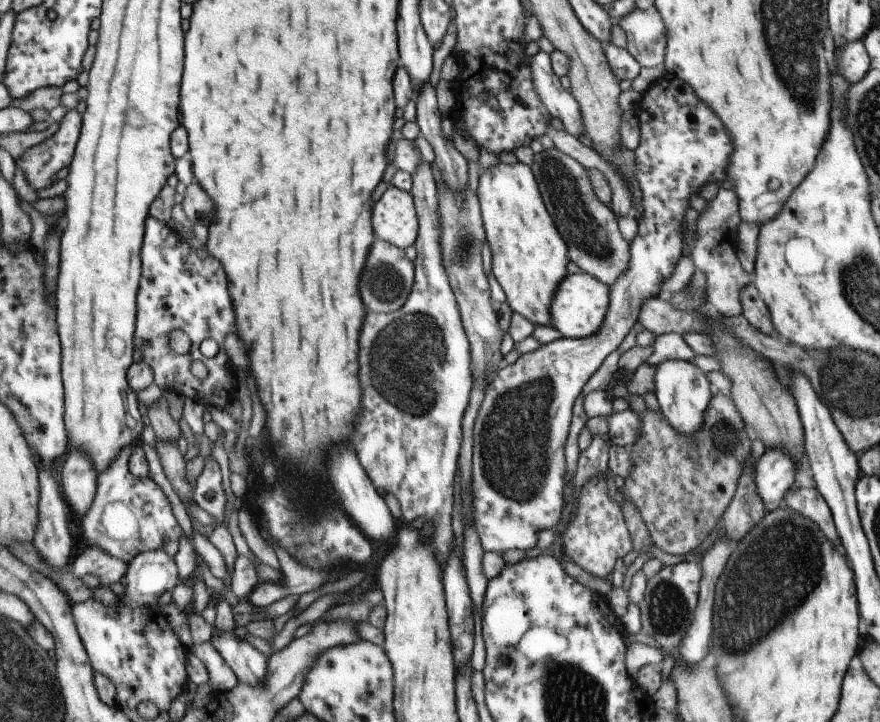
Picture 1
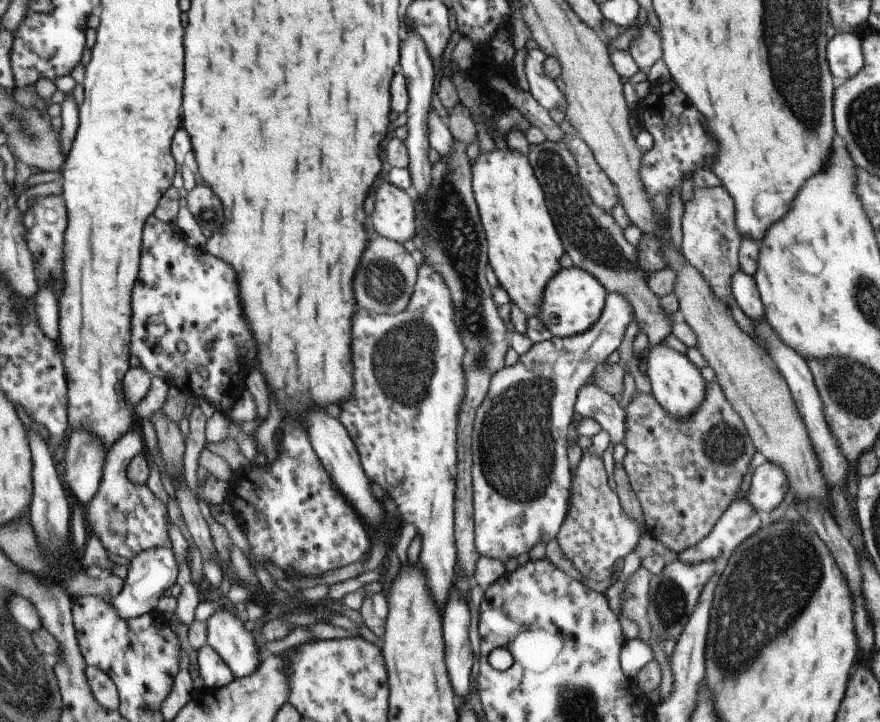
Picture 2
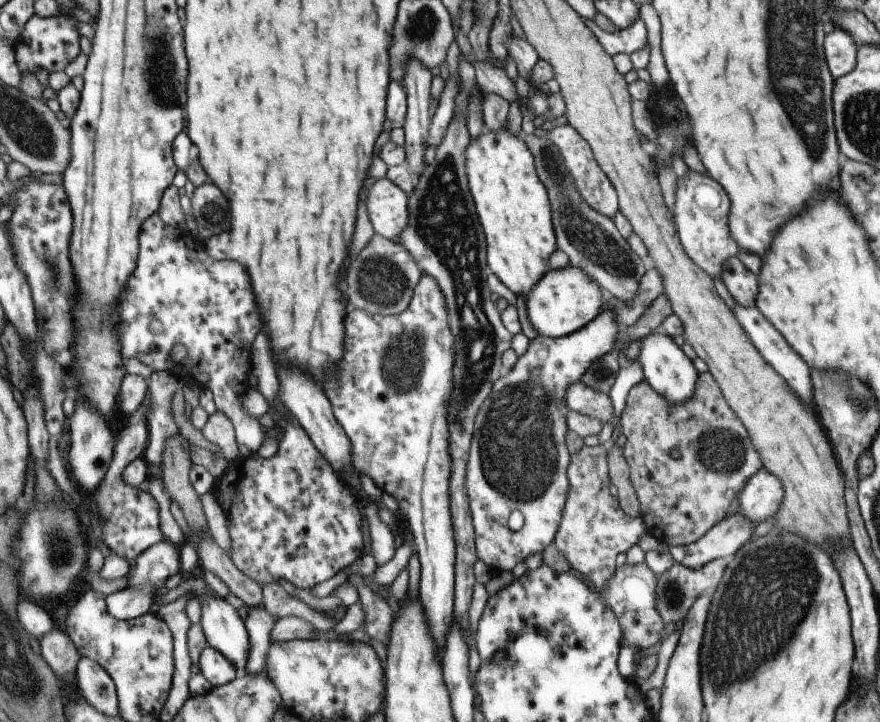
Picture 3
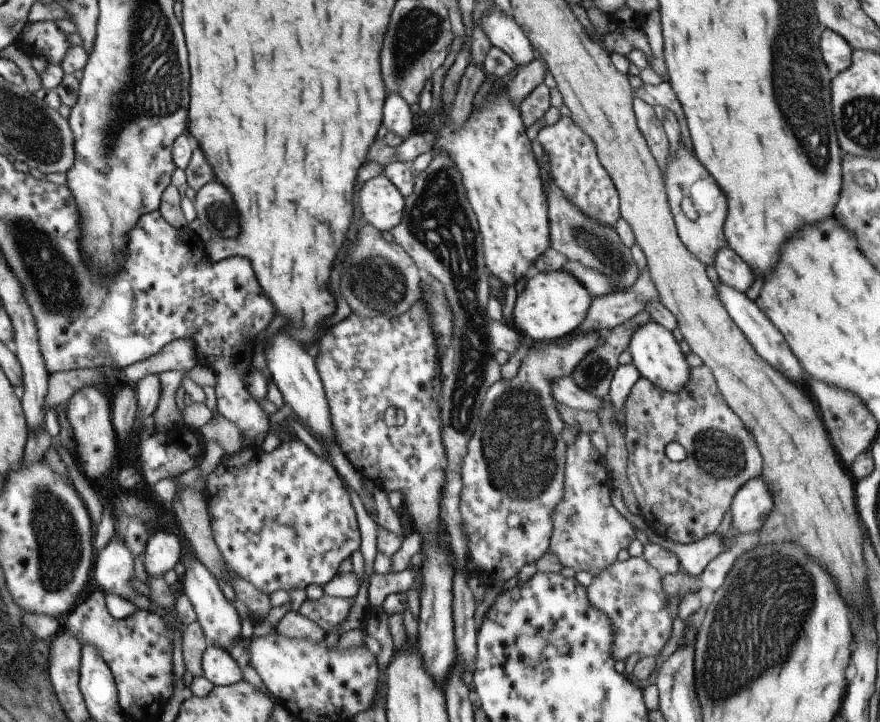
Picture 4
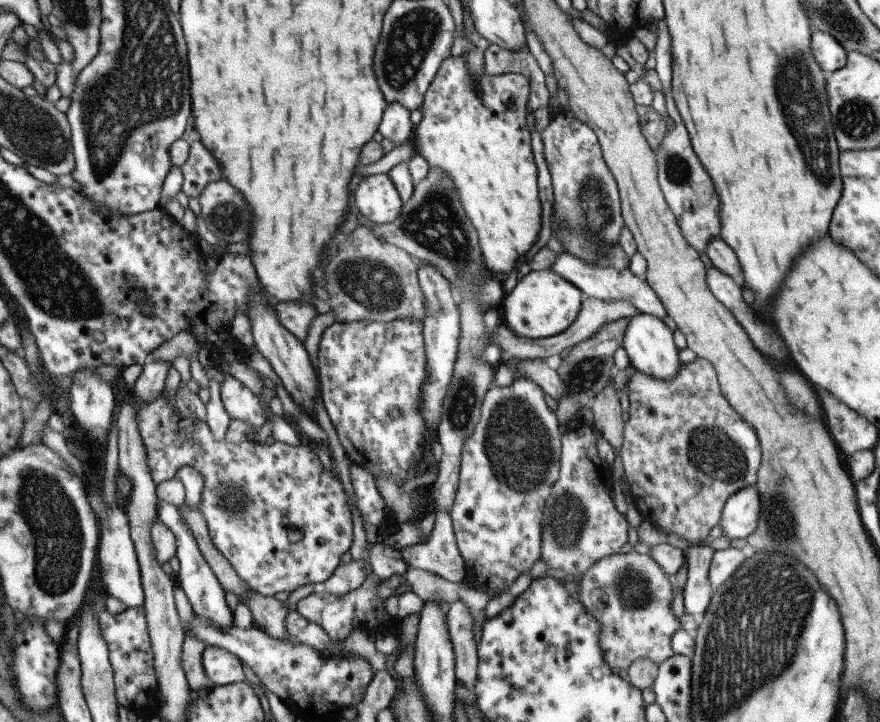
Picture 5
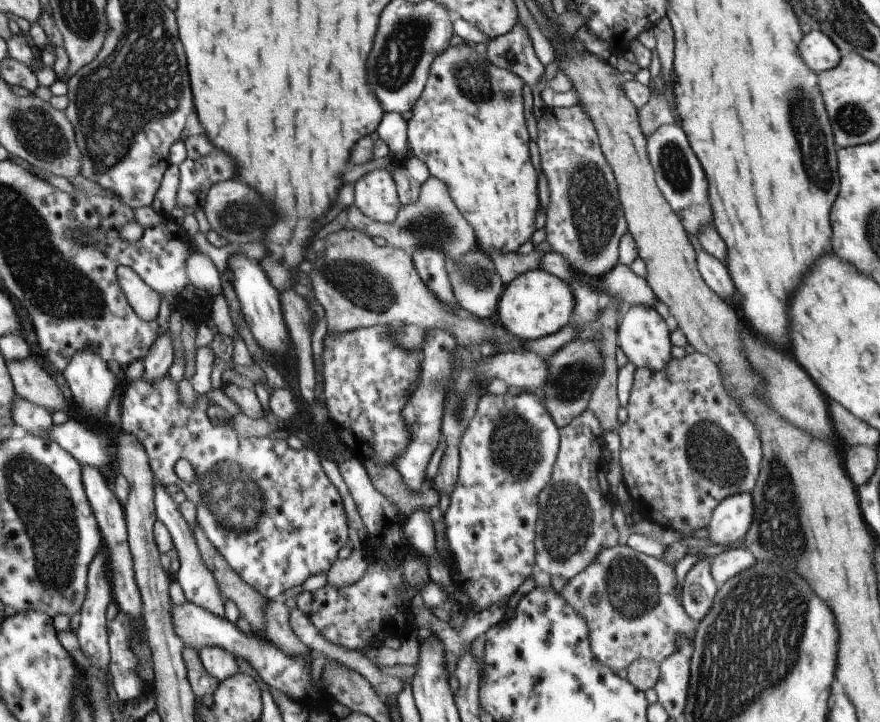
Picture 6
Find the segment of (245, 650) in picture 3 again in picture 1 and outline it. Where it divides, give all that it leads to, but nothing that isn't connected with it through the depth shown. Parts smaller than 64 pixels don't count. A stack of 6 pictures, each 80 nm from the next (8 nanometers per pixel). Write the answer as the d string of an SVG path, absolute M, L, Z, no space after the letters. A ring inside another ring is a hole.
M213 628L211 640L213 648L235 673L239 683L249 687L257 687L266 677L268 657L259 653L248 643L238 639L233 633L216 634Z

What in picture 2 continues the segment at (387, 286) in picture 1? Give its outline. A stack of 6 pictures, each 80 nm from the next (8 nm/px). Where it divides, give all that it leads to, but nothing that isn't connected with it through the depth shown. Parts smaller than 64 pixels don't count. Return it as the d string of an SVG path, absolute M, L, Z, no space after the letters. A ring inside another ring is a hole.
M375 234L375 240L367 244L361 256L361 264L357 264L357 272L353 276L357 306L384 315L402 311L410 300L417 268L418 259L406 252L401 244Z

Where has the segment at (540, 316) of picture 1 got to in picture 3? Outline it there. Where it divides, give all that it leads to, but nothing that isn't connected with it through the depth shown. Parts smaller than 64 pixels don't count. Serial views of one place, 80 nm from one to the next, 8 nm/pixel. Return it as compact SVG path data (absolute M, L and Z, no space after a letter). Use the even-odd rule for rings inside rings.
M505 122L503 128L493 133L483 128L475 138L469 137L465 146L465 180L473 200L473 207L485 240L486 264L490 273L495 275L505 288L514 295L527 296L527 292L548 272L547 258L556 251L555 236L550 220L550 207L545 188L535 173L533 156L525 146L523 137L509 133Z

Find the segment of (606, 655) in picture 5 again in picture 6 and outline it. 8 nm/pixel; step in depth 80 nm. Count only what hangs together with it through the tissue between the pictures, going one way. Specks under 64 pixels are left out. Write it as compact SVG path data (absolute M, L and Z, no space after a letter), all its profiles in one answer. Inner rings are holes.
M620 543L613 548L605 549L598 553L595 560L588 564L580 573L572 576L566 586L561 591L562 597L565 602L569 604L571 608L582 618L588 626L589 631L589 644L591 652L599 663L607 665L612 671L621 670L621 668L627 668L628 664L631 664L635 659L645 659L653 661L654 663L660 663L664 658L667 658L671 653L675 651L675 636L677 634L685 634L690 644L692 644L691 636L694 636L693 626L691 624L692 619L685 614L681 603L677 598L675 598L675 575L673 573L673 568L668 564L665 564L661 559L653 558L647 555L642 555L641 553L631 550L631 548L625 546L625 544Z

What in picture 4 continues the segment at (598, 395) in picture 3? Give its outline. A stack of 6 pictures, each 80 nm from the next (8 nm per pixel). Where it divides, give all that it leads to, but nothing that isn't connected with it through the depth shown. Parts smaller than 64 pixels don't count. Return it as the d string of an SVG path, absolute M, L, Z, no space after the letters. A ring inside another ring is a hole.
M571 377L554 379L551 388L552 397L559 404L565 404L578 411L588 410L599 413L602 409L602 399L583 390Z

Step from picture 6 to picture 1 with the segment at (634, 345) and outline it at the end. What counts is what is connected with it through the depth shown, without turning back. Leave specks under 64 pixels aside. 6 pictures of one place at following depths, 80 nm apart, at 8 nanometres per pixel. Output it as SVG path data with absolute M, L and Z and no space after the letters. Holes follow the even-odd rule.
M665 361L654 366L654 395L663 419L676 433L693 436L702 425L707 403L712 397L707 377L694 363Z

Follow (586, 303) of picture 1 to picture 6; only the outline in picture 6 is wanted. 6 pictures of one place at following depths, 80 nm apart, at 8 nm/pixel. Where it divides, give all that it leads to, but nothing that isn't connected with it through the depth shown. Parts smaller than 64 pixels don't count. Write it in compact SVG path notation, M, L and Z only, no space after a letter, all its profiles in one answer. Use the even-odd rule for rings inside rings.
M539 268L520 273L504 285L493 320L516 339L535 340L569 325L573 307L572 288L564 280Z

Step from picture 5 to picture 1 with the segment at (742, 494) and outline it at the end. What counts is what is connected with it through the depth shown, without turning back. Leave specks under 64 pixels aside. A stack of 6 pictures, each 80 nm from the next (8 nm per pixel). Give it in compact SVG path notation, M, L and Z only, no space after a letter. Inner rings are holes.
M777 447L766 448L754 464L754 483L758 498L769 511L776 509L784 491L793 484L796 472L794 460Z

